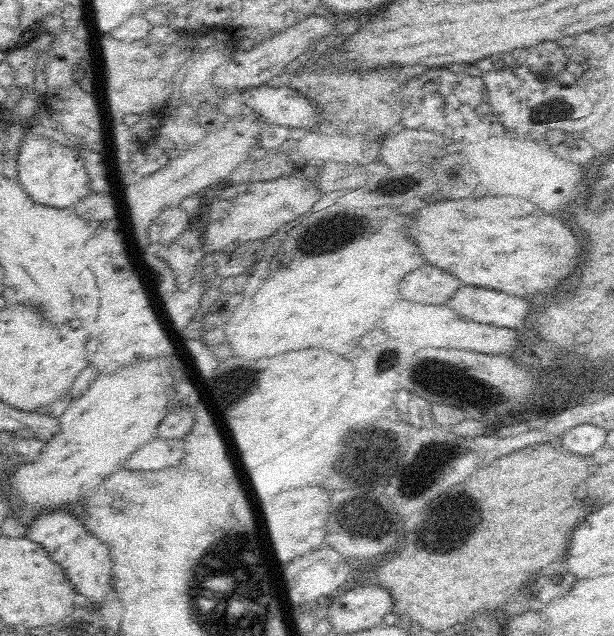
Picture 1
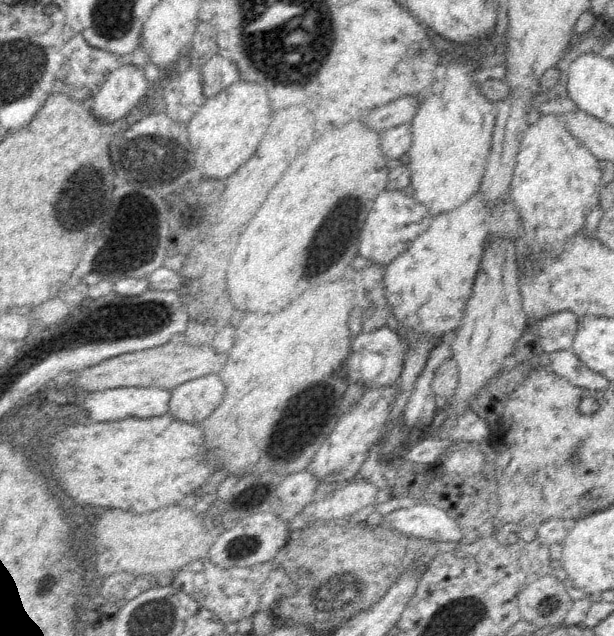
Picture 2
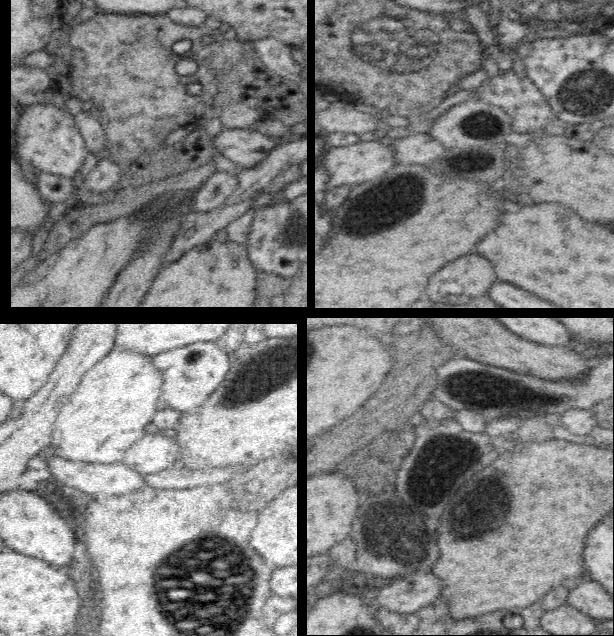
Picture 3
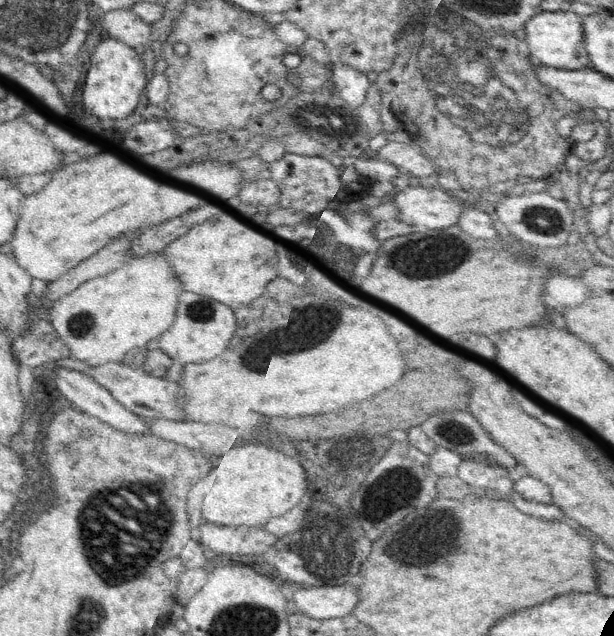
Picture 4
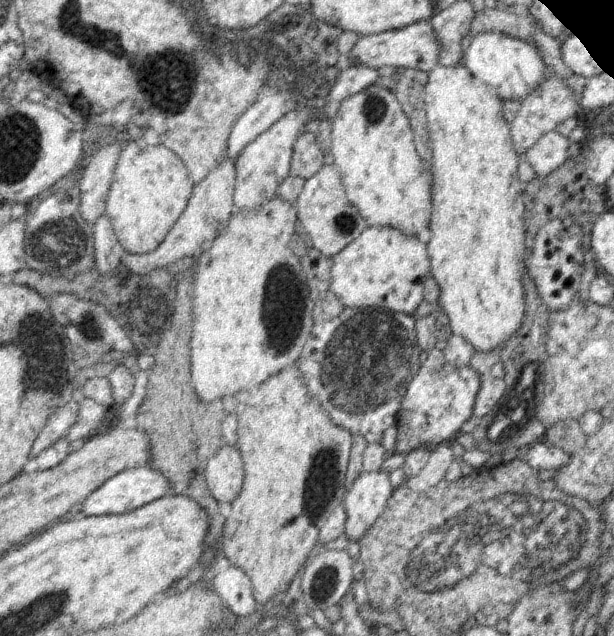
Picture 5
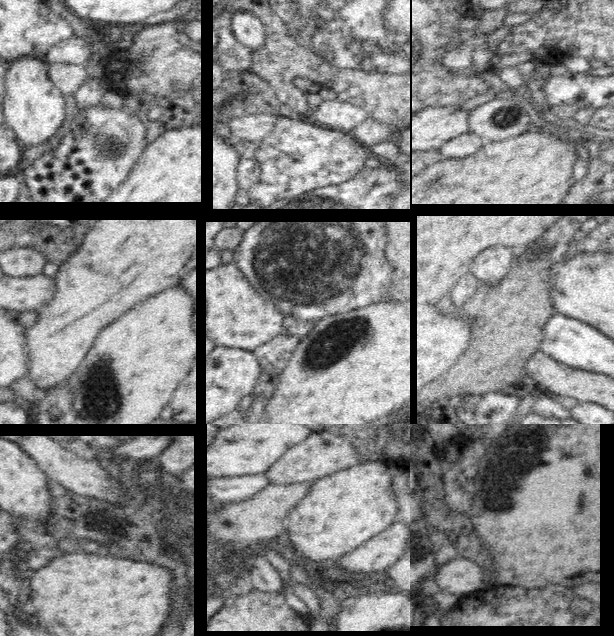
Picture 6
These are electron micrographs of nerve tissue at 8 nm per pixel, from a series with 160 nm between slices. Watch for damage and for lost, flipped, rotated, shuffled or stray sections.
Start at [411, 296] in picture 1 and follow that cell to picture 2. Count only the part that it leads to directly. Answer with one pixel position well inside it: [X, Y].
[191, 402]

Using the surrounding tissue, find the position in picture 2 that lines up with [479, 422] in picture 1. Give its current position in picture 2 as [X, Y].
[111, 289]

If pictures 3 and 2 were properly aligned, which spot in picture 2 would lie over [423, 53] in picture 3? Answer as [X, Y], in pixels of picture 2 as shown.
[312, 594]

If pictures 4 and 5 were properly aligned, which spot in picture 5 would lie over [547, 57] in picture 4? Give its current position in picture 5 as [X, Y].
[475, 630]

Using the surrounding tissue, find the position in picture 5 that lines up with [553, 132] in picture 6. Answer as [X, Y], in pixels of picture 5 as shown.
[273, 618]

